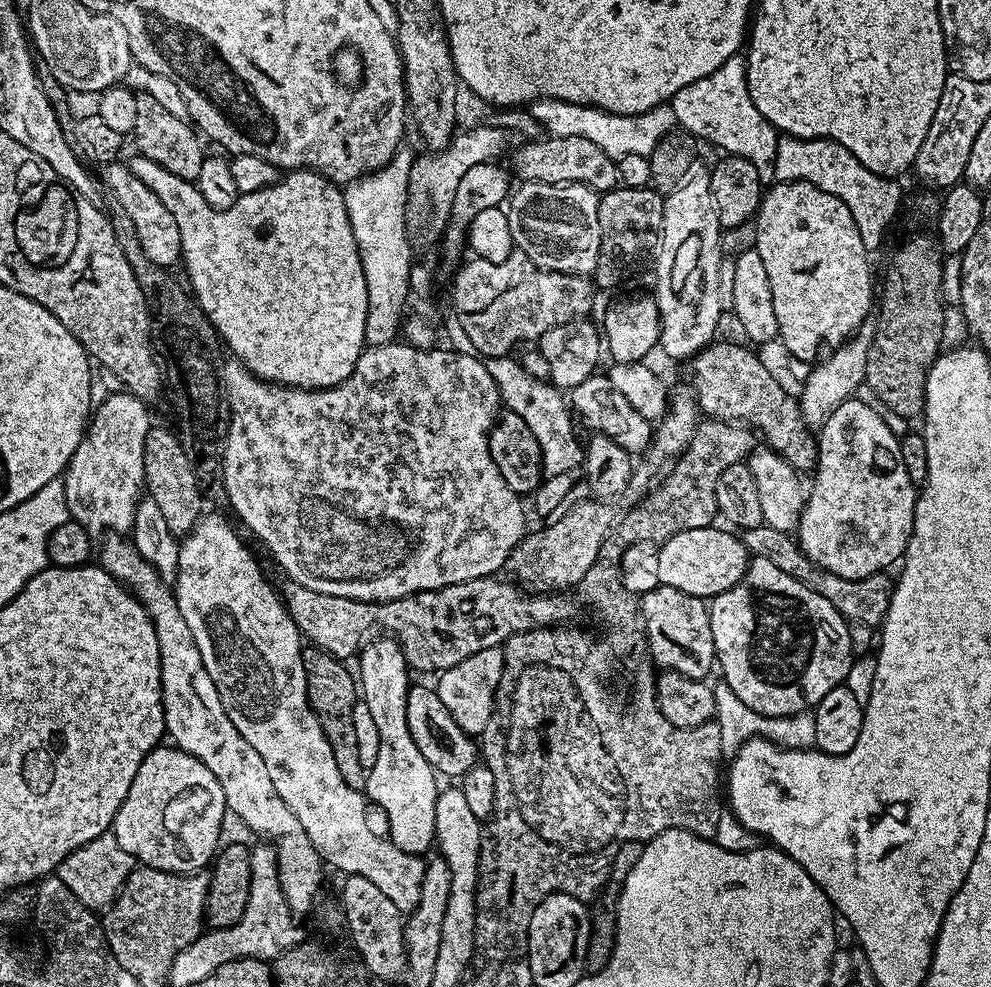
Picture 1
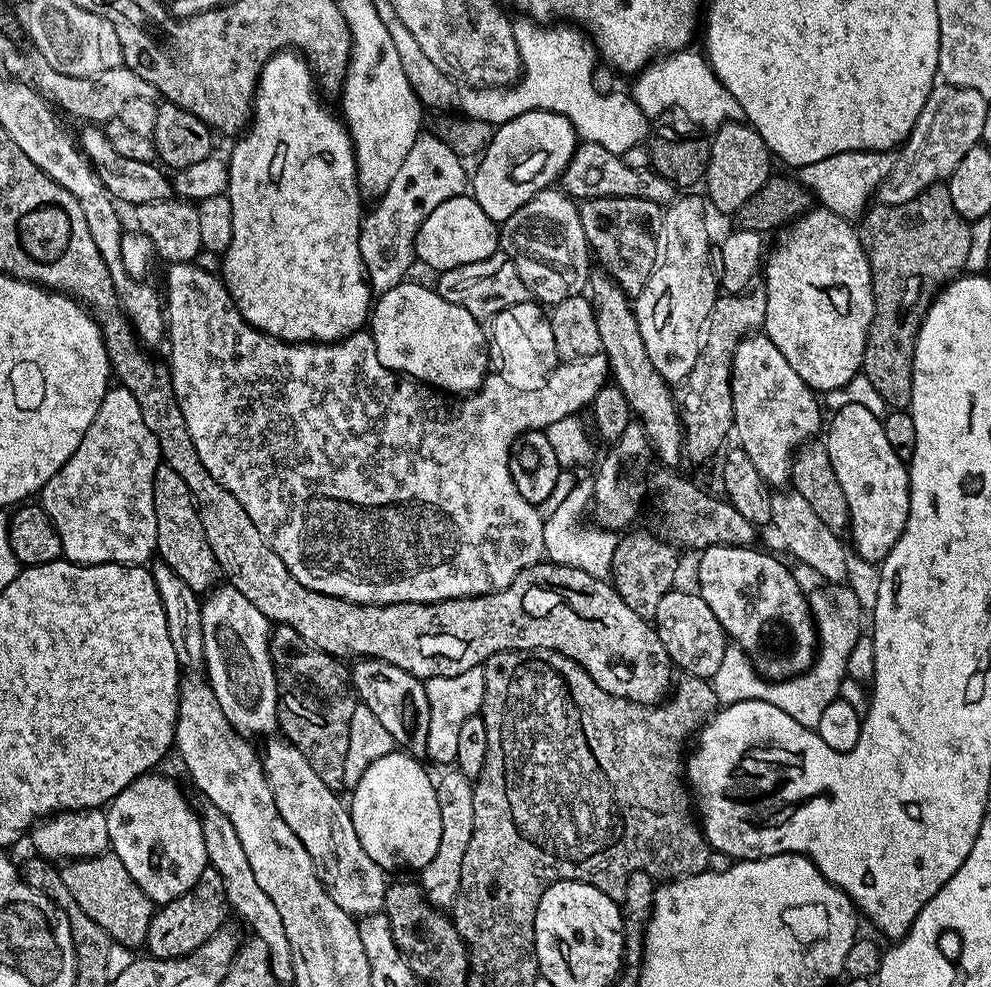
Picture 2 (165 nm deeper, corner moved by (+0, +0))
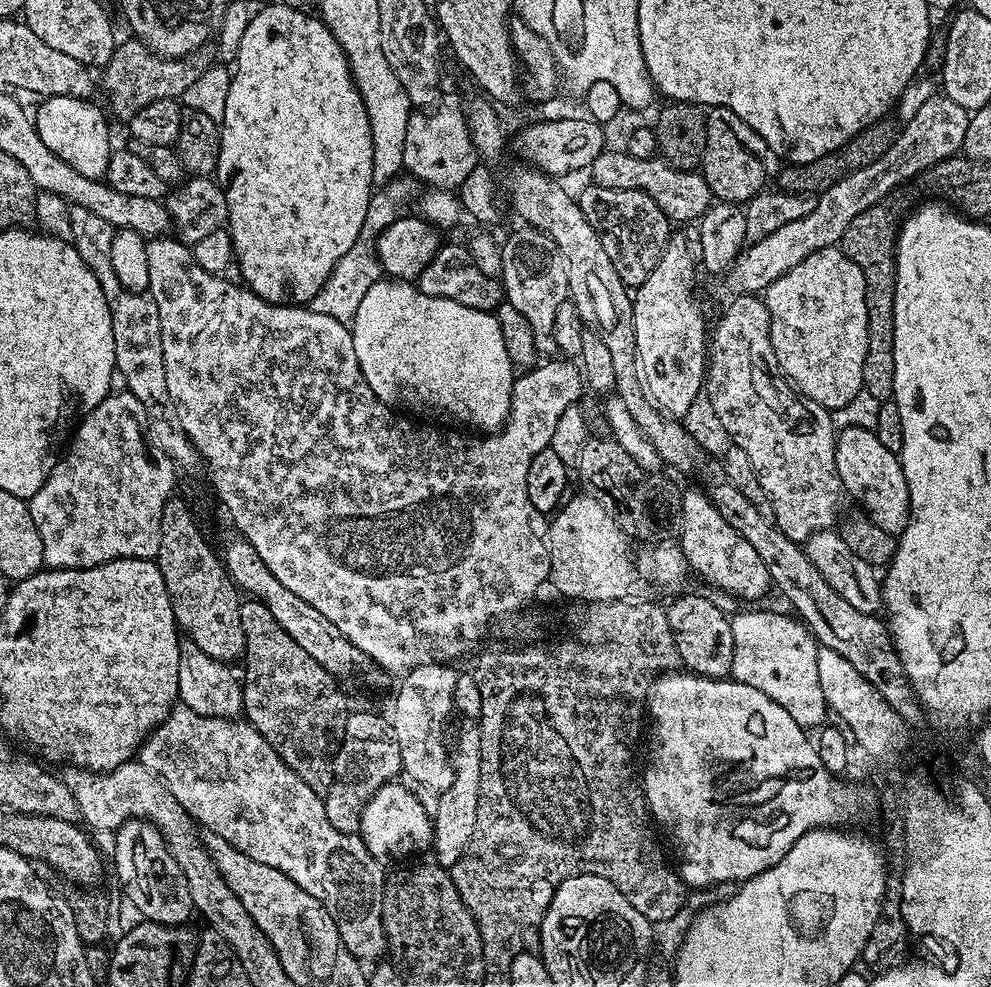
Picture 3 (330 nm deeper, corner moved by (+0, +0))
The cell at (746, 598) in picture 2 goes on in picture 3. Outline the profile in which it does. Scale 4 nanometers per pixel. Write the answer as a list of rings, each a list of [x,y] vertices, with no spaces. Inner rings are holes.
[[[696,488],[683,489],[680,498],[680,512],[684,521],[678,524],[678,543],[688,560],[689,569],[695,575],[697,572],[706,583],[740,600],[758,602],[769,595],[773,587],[766,562],[762,562],[758,550],[754,550],[754,546],[750,546],[750,542],[746,542],[746,538],[742,538],[742,534],[738,534],[738,530],[734,530],[726,518],[722,518],[722,514],[718,514],[707,492]]]

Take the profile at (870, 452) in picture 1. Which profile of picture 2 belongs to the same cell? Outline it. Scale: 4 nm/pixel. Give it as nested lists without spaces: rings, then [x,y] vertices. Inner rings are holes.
[[[848,405],[831,413],[832,425],[828,428],[826,443],[834,474],[838,474],[838,486],[846,493],[846,502],[850,506],[850,537],[856,552],[864,560],[882,562],[890,554],[894,542],[898,542],[904,533],[910,510],[910,493],[908,492],[908,470],[905,461],[894,454],[890,441],[886,438],[882,420],[870,414],[864,406]]]

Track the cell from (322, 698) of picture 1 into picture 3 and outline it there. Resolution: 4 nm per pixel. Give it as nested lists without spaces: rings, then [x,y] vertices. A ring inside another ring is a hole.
[[[241,599],[240,617],[244,635],[243,715],[277,751],[282,762],[302,778],[306,786],[323,794],[330,788],[332,762],[337,748],[343,742],[344,727],[350,713],[348,700],[344,697],[343,690],[336,685],[339,684],[337,677],[314,662],[314,658],[310,658],[310,654],[306,654],[306,650],[302,650],[302,646],[298,646],[298,642],[294,642],[294,638],[290,638],[290,634],[286,634],[286,630],[282,630],[278,622],[274,622],[274,614],[270,614],[262,600]]]

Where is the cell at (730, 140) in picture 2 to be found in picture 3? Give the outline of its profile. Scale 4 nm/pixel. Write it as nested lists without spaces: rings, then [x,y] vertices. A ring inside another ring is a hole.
[[[709,107],[706,112],[706,150],[699,171],[706,178],[713,197],[725,204],[747,205],[765,187],[770,153],[766,142],[734,110]]]

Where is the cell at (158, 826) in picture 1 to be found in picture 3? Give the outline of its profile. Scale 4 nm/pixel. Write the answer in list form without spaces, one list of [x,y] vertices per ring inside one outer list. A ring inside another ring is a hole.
[[[137,818],[127,820],[122,827],[115,829],[115,836],[116,876],[125,894],[132,899],[133,906],[141,912],[141,917],[159,924],[187,925],[188,919],[194,916],[190,886],[160,829],[150,820]]]

